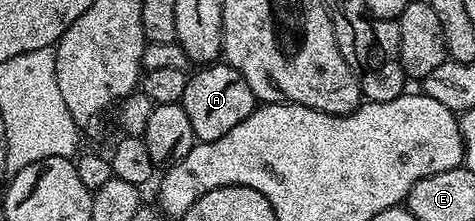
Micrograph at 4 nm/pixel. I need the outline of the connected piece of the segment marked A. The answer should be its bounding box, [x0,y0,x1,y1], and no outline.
[180,64,256,142]

